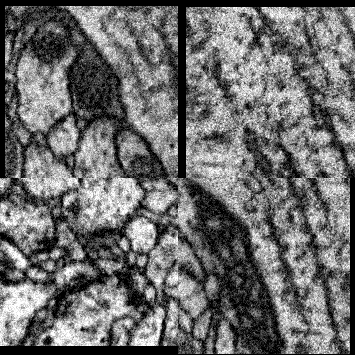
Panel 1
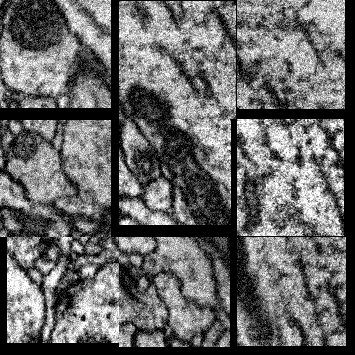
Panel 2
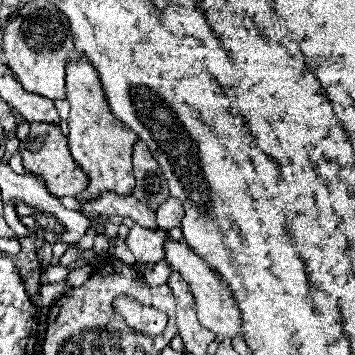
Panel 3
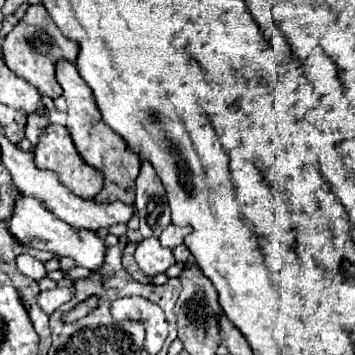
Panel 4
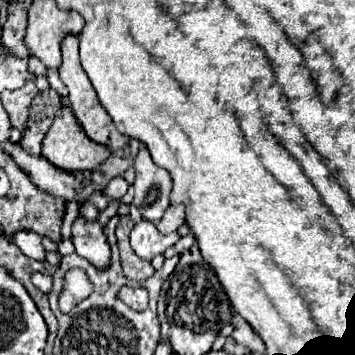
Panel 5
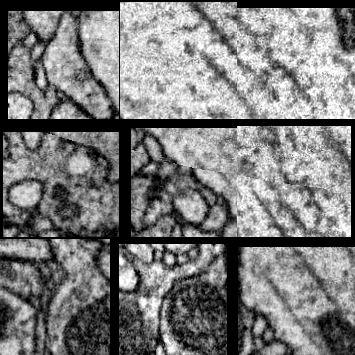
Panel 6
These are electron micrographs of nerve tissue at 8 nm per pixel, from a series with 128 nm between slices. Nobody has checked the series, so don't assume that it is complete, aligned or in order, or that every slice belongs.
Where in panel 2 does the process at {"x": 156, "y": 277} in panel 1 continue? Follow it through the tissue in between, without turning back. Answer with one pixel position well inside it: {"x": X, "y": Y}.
{"x": 177, "y": 253}

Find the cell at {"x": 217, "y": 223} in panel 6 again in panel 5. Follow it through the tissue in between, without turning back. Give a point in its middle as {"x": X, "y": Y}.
{"x": 176, "y": 216}

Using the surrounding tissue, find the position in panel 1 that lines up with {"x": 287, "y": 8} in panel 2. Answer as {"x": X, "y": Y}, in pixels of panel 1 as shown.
{"x": 303, "y": 25}

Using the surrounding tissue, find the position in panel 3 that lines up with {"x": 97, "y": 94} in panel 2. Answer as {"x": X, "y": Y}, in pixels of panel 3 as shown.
{"x": 105, "y": 105}

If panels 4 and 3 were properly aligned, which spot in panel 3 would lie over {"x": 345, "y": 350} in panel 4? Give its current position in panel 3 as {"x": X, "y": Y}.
{"x": 348, "y": 354}

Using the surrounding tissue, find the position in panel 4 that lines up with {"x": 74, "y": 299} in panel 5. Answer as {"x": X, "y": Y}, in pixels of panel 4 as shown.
{"x": 73, "y": 310}

